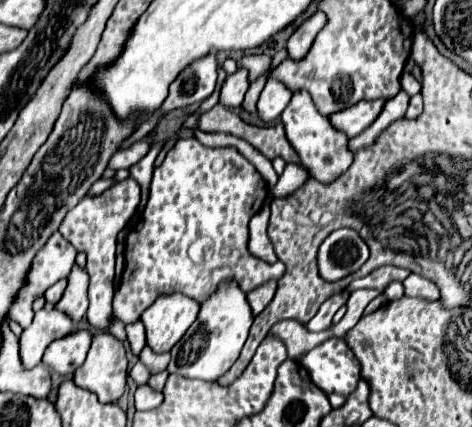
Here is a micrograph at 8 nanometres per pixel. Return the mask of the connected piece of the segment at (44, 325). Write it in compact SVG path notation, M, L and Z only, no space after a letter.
M58 310L36 312L32 324L24 328L20 336L20 360L24 368L38 366L50 342L70 334L72 330L74 330L74 324L64 312L58 312Z

